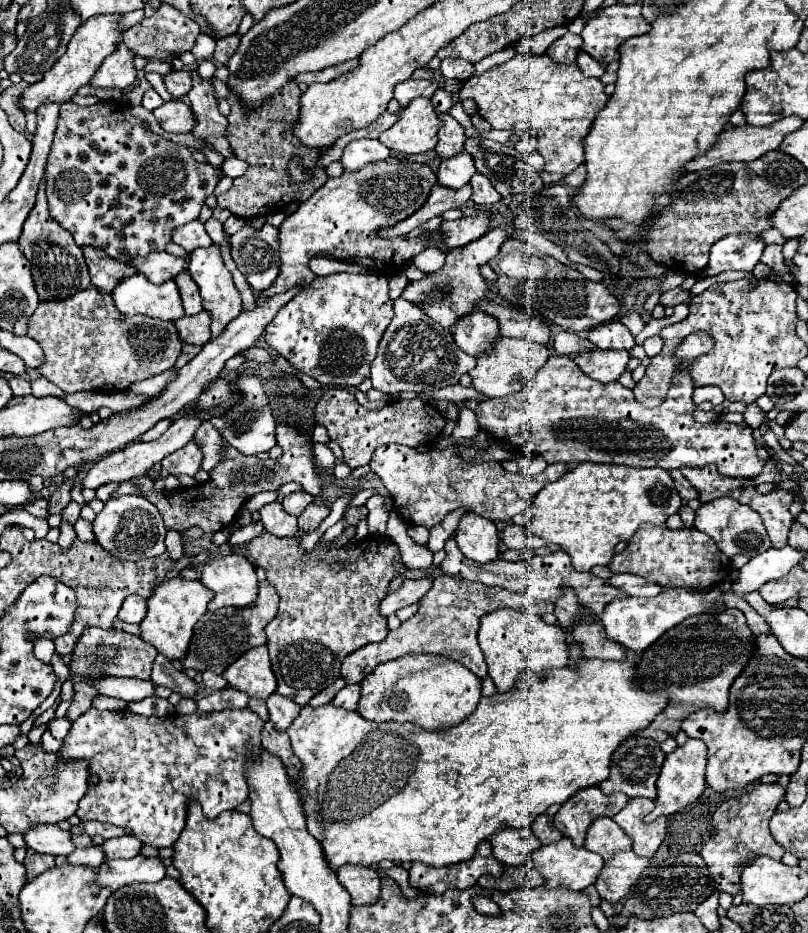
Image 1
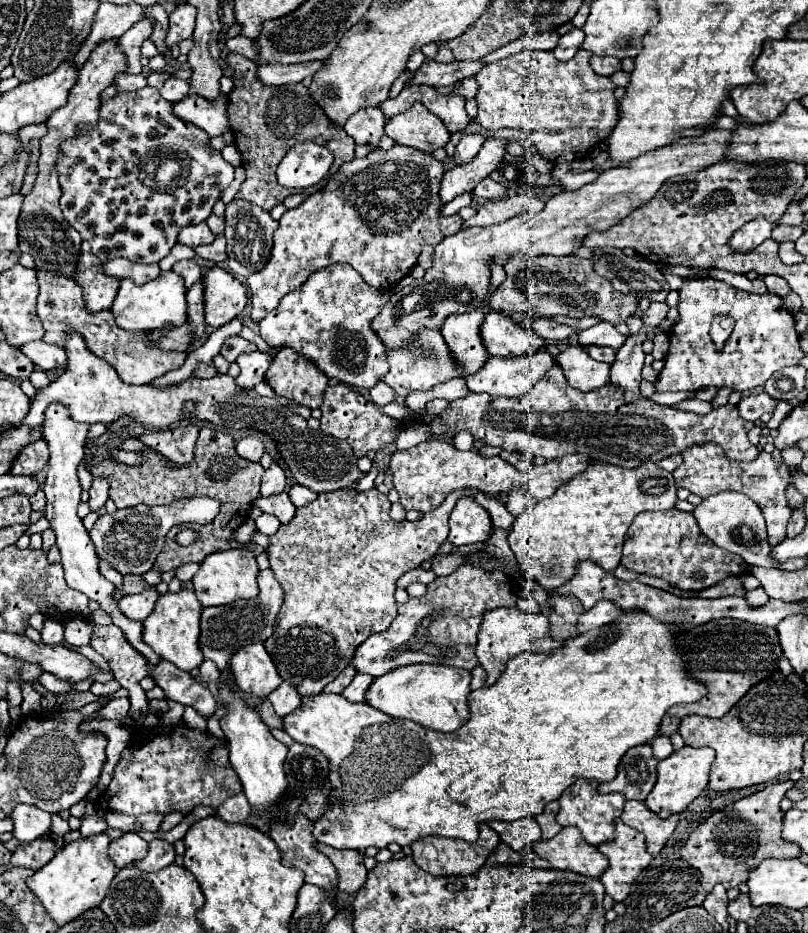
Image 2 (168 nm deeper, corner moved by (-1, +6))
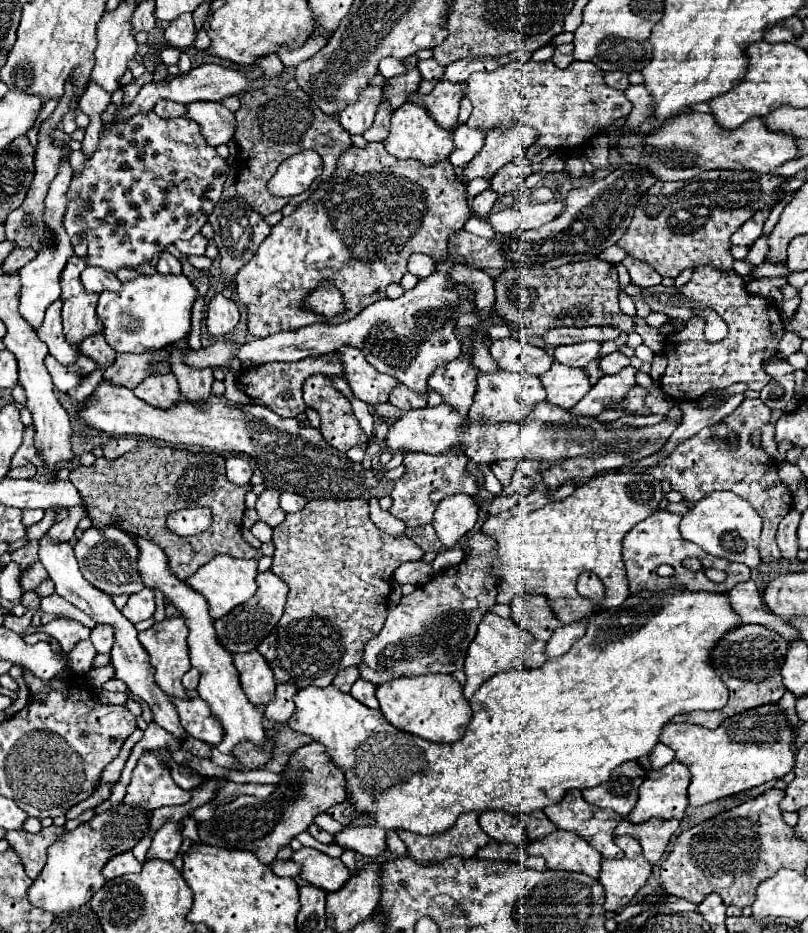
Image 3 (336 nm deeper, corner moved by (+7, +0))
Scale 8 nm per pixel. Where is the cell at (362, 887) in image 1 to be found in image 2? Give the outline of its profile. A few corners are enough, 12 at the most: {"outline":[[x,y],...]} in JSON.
{"outline":[[318,843],[338,869],[338,889],[356,895],[368,877],[360,851]]}

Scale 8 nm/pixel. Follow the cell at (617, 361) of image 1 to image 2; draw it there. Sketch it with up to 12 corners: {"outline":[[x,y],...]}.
{"outline":[[580,345],[556,363],[580,391],[610,381],[610,363],[594,361]]}

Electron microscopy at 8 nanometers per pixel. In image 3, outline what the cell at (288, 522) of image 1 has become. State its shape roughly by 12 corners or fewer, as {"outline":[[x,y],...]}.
{"outline":[[264,489],[256,501],[260,521],[276,527],[286,513],[278,505],[280,491]]}

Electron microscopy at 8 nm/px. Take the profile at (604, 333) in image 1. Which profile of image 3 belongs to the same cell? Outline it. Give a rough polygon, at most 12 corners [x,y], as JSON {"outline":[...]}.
{"outline":[[594,341],[556,347],[554,361],[586,367],[598,357]]}

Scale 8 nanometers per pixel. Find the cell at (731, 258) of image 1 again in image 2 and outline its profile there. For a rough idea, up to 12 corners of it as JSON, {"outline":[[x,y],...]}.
{"outline":[[754,219],[734,231],[736,253],[752,251],[770,237],[774,225]]}

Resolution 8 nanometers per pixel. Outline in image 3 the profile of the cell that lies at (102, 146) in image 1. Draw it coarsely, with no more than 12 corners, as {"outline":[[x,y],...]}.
{"outline":[[188,117],[104,129],[64,227],[86,265],[204,227],[228,163]]}

